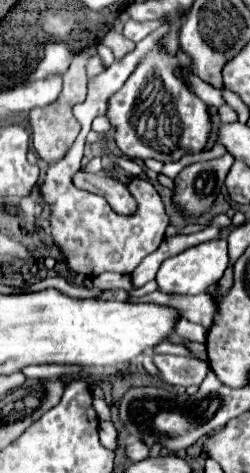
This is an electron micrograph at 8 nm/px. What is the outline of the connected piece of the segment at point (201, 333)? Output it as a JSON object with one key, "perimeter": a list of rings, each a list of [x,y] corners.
{"perimeter":[[[180,318],[180,322],[176,324],[176,334],[181,338],[186,338],[194,342],[205,343],[207,330],[198,324],[186,320],[186,318]]]}

